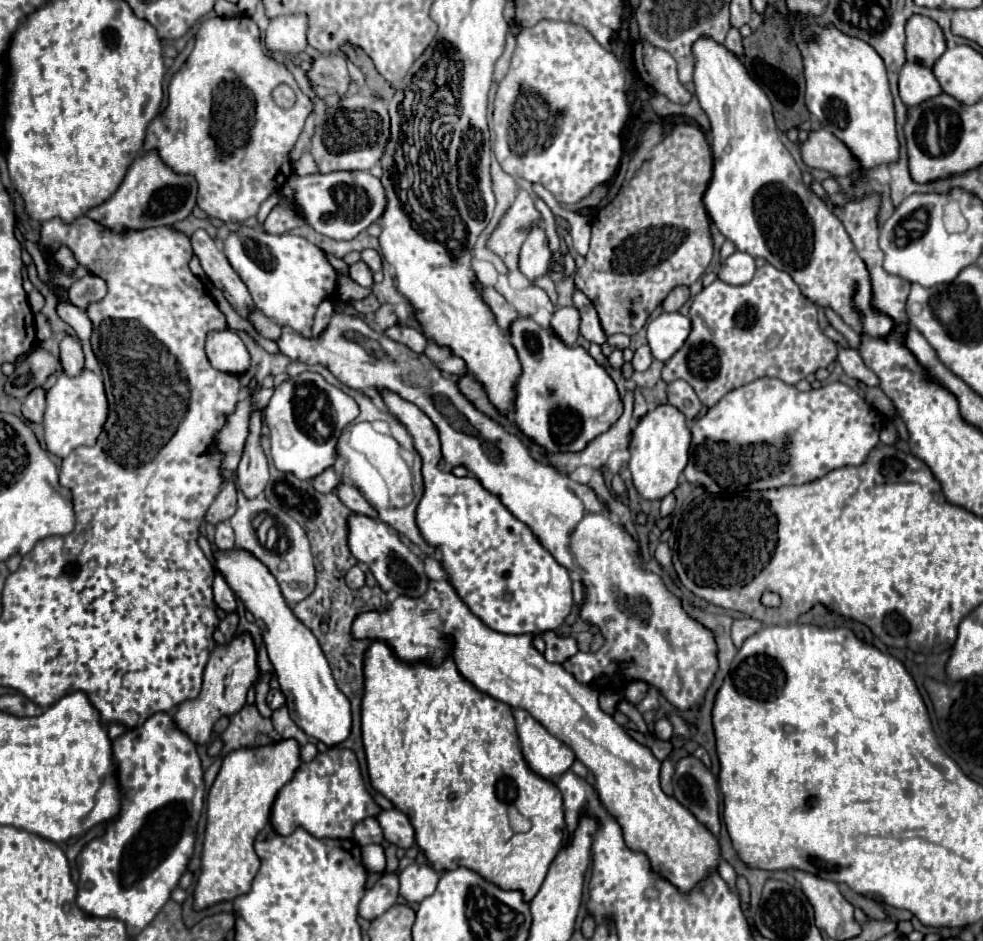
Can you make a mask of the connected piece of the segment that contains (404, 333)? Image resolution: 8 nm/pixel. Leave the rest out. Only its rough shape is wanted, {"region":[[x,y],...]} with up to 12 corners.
{"region":[[391,327],[385,334],[418,354],[428,342],[420,331]]}

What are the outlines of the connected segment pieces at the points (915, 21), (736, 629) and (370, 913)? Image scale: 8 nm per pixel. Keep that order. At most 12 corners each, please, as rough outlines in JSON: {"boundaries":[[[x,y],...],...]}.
{"boundaries":[[[911,16],[905,26],[909,62],[927,68],[945,52],[939,24]],[[755,618],[733,620],[731,636],[737,648],[763,624]],[[383,874],[359,902],[359,916],[375,920],[399,896],[395,874]]]}

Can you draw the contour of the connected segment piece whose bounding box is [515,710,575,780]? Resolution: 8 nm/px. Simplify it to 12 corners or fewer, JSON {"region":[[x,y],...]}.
{"region":[[515,710],[523,758],[555,780],[575,754],[525,710]]}

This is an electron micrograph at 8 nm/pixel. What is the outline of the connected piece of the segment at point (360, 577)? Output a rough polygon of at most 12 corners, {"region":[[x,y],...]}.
{"region":[[353,566],[347,572],[349,588],[365,586],[365,572],[361,566]]}

